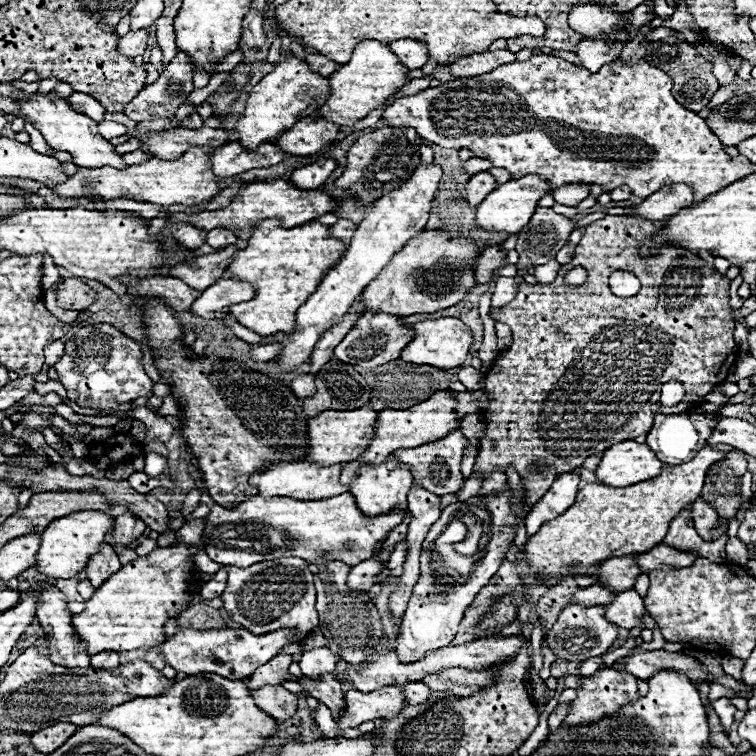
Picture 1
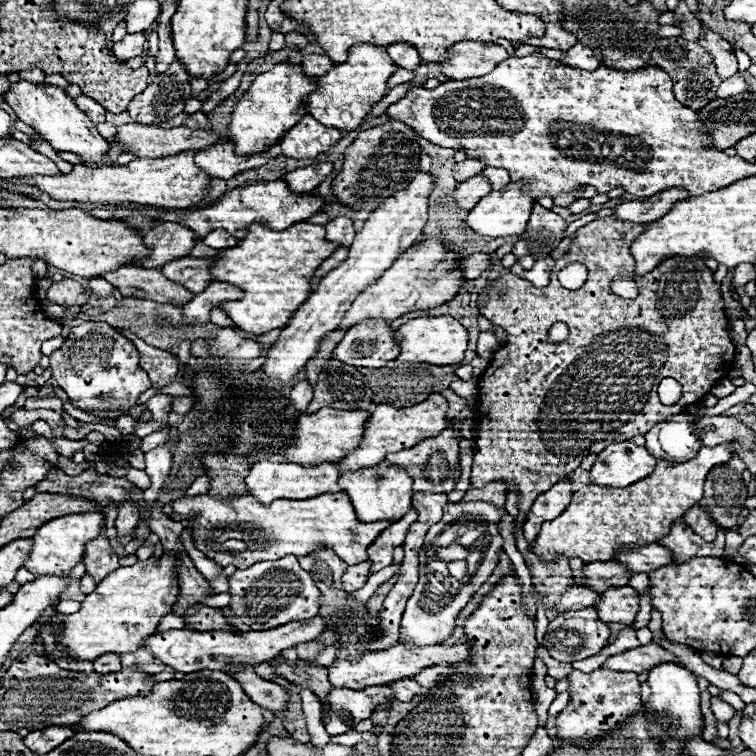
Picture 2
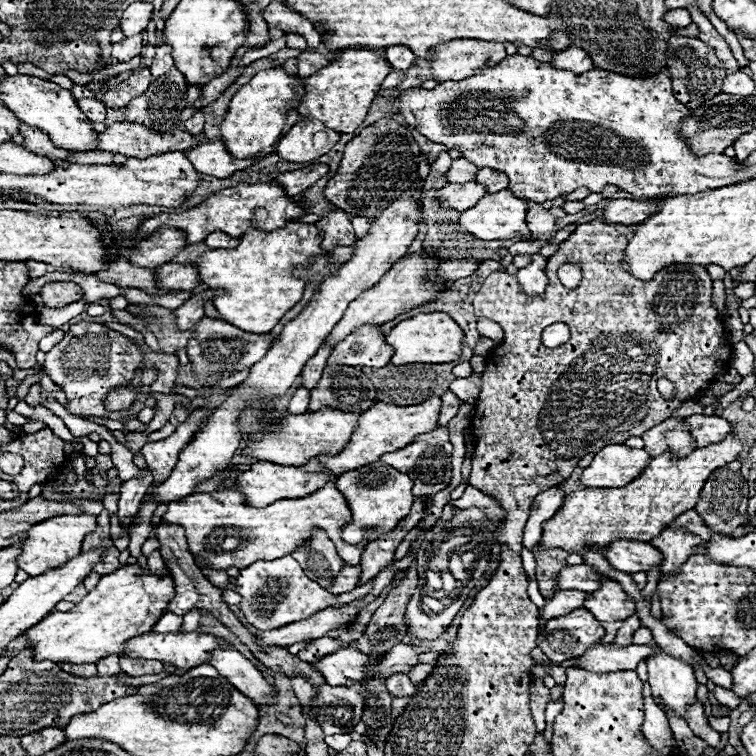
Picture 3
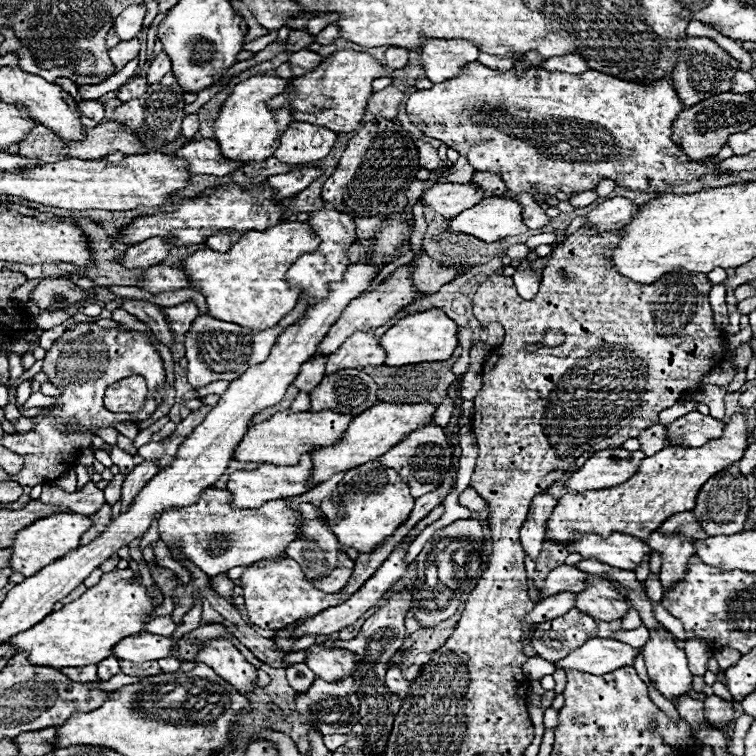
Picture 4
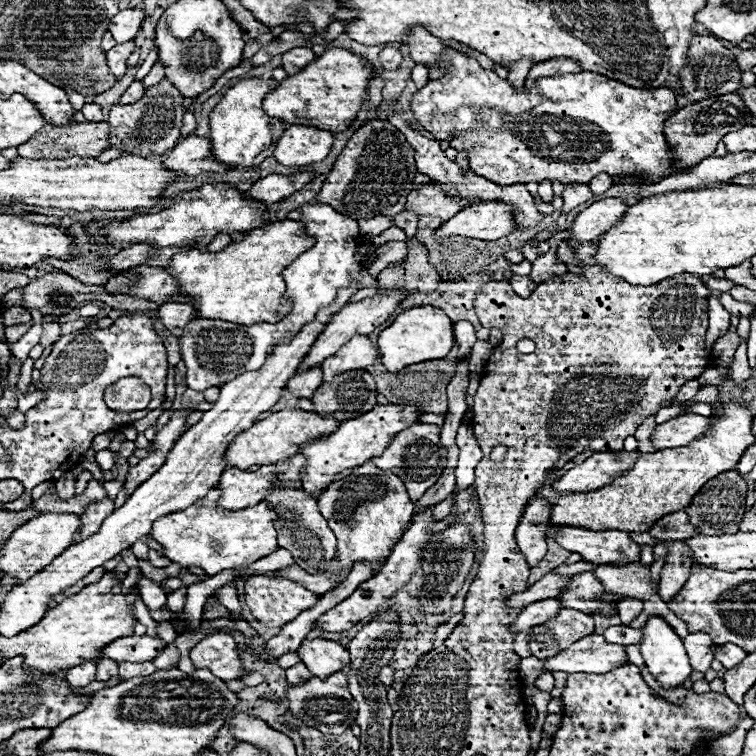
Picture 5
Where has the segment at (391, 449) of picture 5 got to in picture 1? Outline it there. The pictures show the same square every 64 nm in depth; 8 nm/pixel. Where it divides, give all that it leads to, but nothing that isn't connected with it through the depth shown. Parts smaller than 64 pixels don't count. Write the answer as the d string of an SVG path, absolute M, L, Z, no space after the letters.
M454 430L436 442L428 442L424 446L416 446L410 450L396 450L394 456L400 462L406 462L412 466L414 482L418 482L420 486L424 486L426 490L430 490L438 496L446 496L446 494L456 494L464 484L460 464L462 464L462 458L466 454L466 448L468 448L468 440L464 438L464 434L460 430Z

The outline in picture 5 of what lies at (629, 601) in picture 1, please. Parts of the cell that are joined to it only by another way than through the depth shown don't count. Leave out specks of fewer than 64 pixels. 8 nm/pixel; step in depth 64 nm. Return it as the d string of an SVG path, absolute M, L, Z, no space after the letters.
M584 572L574 576L574 582L560 594L562 606L582 610L586 614L600 614L600 616L616 616L618 614L618 604L606 606L606 602L598 602L598 594L604 594L602 582L594 578L592 572Z

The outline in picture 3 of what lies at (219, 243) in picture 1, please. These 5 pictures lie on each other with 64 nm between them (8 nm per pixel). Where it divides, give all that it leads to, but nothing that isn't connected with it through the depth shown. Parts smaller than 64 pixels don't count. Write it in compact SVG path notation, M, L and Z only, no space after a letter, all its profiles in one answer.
M214 232L214 234L210 234L204 242L206 242L212 250L214 250L214 248L234 248L234 246L238 244L238 238L232 238L232 236L224 234L224 232Z

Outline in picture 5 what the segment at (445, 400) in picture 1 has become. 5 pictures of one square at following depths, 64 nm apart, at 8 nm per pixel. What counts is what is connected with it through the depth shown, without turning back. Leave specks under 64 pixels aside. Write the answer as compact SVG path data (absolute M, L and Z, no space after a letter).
M376 404L374 410L362 414L354 420L346 420L342 424L342 428L338 428L334 434L330 434L330 438L308 442L300 450L306 456L306 466L302 468L302 476L300 476L304 490L310 494L318 494L332 482L332 478L338 472L360 466L364 462L368 462L370 458L376 458L378 454L382 454L382 450L386 450L386 444L390 444L394 440L394 434L416 424L420 414L424 414L424 410L418 410L418 406L390 408L390 404Z

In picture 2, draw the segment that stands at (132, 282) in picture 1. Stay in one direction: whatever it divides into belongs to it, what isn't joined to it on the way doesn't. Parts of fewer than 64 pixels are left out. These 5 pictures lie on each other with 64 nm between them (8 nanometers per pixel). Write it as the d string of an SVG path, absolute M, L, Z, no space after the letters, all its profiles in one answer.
M122 266L116 272L102 274L110 284L122 290L124 296L138 296L146 300L156 300L172 306L184 306L194 298L190 290L186 290L178 282L170 282L162 272L154 268L140 268L140 266Z

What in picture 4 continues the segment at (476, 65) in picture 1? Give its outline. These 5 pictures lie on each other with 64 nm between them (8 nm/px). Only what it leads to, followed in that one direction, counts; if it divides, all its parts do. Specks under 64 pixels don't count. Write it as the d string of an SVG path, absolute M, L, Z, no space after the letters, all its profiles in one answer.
M430 40L420 50L420 62L434 84L456 78L462 74L462 66L478 62L478 56L478 44L462 40Z

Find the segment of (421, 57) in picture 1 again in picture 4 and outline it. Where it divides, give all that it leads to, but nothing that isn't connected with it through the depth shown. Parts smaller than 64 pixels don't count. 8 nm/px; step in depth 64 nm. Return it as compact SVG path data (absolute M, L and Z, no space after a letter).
M390 46L386 50L386 66L392 68L392 70L398 70L398 68L408 66L408 60L410 60L410 50L406 50L406 48Z

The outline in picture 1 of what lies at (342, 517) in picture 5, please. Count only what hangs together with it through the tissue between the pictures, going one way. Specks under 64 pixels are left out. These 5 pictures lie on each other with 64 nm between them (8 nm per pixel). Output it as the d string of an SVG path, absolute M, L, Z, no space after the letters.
M388 456L386 462L378 464L378 466L372 466L372 464L362 464L358 460L354 462L346 462L344 468L342 468L342 476L340 480L344 484L352 482L350 484L350 492L354 494L356 502L358 502L358 508L366 514L366 516L378 516L378 514L388 514L392 508L400 506L400 508L406 508L406 496L408 496L408 490L412 486L412 472L410 472L410 466L408 470L402 468L404 464L398 462L398 458L394 456Z

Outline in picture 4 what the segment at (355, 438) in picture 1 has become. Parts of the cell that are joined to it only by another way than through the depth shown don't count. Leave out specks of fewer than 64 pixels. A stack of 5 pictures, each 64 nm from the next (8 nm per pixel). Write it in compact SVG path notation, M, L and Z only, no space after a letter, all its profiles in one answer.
M330 410L324 412L278 412L270 420L252 426L238 448L234 450L234 460L238 462L256 462L256 464L294 464L300 462L302 454L310 454L316 448L334 446L342 440L342 434L348 430L352 416L342 416Z

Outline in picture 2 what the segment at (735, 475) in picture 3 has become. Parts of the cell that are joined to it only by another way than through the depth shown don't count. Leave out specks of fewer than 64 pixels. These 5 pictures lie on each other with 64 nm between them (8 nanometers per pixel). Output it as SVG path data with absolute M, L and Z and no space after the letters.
M734 454L730 462L714 466L706 476L704 496L698 504L712 514L712 520L720 528L728 530L736 526L736 518L744 508L744 502L748 498L742 482L744 470L746 464L738 458L738 454Z

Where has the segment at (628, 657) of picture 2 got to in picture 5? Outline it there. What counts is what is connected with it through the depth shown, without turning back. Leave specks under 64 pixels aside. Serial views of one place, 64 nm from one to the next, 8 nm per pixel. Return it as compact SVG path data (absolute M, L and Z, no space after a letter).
M592 634L574 642L568 650L556 654L554 658L544 660L544 666L550 672L586 672L586 674L604 674L614 666L628 662L628 654L622 644L610 644L602 636Z

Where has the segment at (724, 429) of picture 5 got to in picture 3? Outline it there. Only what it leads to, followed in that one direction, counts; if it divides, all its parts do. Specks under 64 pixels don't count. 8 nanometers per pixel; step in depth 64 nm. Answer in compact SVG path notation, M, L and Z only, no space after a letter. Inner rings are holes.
M728 434L726 440L718 444L710 444L704 448L696 448L690 456L686 458L672 458L670 452L660 454L650 460L648 468L644 470L642 476L632 480L630 484L622 488L584 488L578 492L572 492L566 496L564 506L554 514L552 520L542 524L542 538L538 544L538 550L550 550L554 546L566 550L568 554L580 554L584 564L590 564L603 572L604 576L616 582L620 582L628 595L638 604L638 616L642 620L642 626L650 628L654 634L654 642L662 646L662 650L670 650L674 658L682 658L686 664L692 668L704 670L704 674L722 688L732 690L732 676L724 668L710 668L696 650L692 650L688 644L684 644L680 638L674 638L672 632L666 630L666 626L650 616L650 608L642 602L640 598L640 588L633 582L631 574L628 573L610 573L610 564L606 558L602 558L602 546L608 546L614 542L614 538L630 538L638 542L650 542L654 534L662 534L662 530L668 528L668 524L684 514L686 510L694 508L700 490L706 482L706 478L718 468L724 466L732 460L738 458L742 452L742 442L736 438L736 434ZM586 546L594 546L594 550L586 550Z

